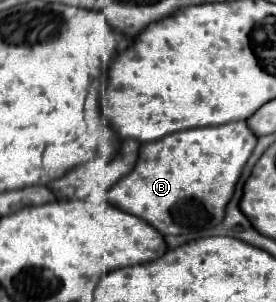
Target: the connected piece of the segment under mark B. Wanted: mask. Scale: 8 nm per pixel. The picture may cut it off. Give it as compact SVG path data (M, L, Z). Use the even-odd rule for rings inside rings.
M246 122L184 130L156 142L146 142L140 146L134 170L106 192L106 200L142 218L164 236L212 228L222 222L224 208L254 146L256 136Z

